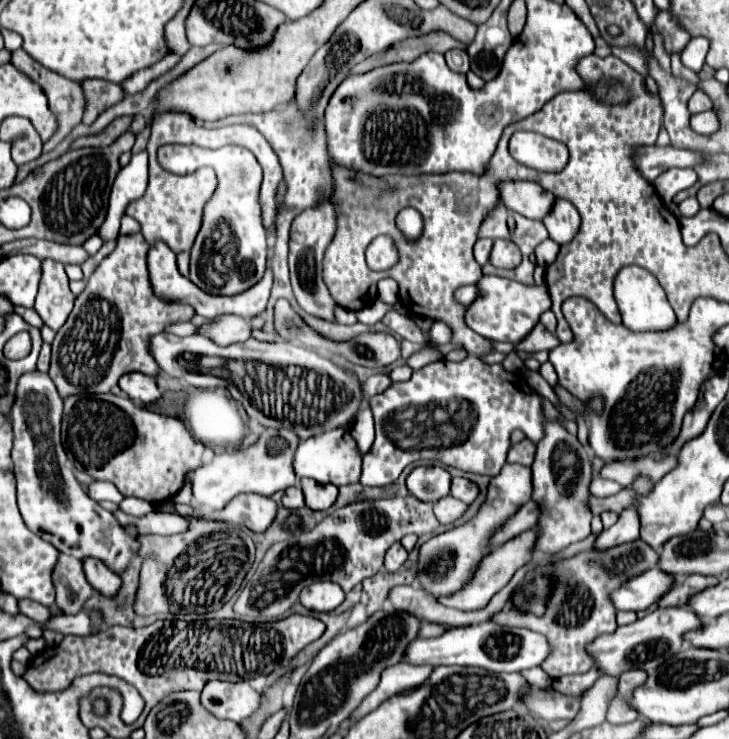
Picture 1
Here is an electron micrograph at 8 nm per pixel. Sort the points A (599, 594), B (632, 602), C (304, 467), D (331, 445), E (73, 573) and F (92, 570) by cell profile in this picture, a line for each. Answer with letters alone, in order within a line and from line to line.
A
B
C D
E
F

